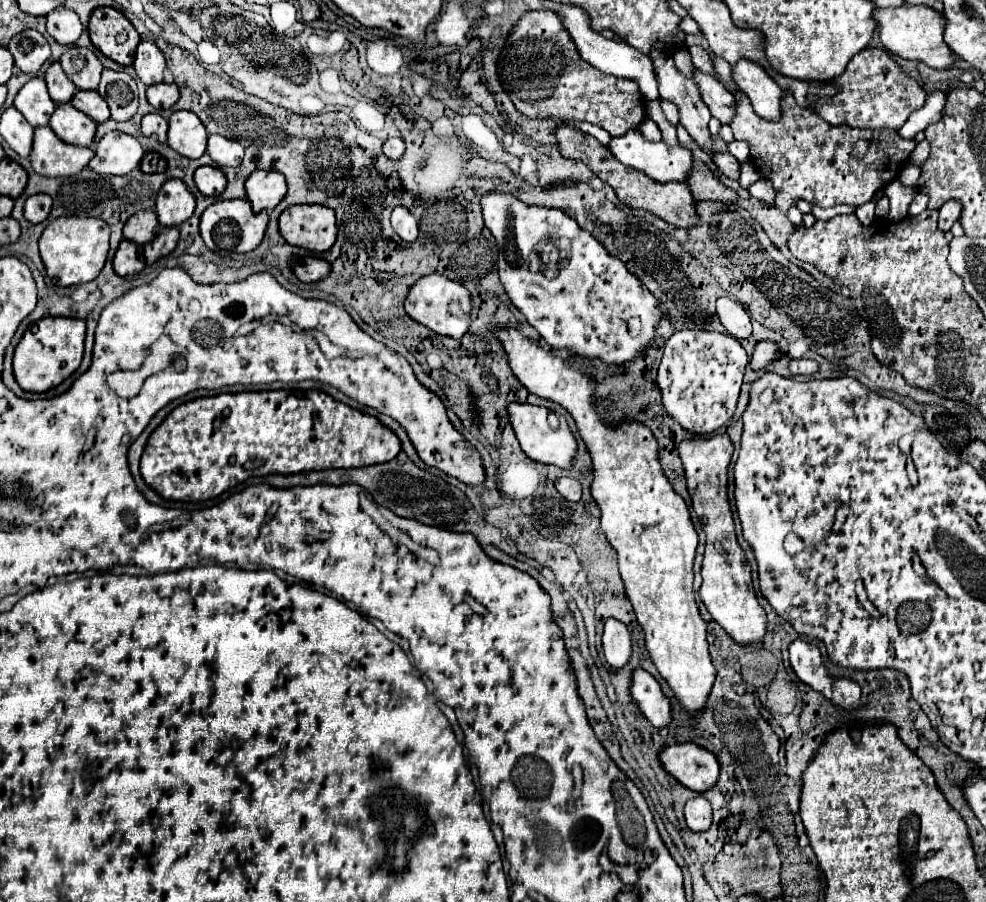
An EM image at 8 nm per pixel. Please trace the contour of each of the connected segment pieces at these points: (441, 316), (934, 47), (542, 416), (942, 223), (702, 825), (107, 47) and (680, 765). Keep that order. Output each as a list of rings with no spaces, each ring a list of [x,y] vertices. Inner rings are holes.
[[[439,274],[421,278],[419,282],[415,282],[415,286],[411,286],[409,296],[405,300],[405,310],[413,320],[427,326],[435,334],[443,334],[443,336],[451,336],[451,338],[465,336],[471,326],[471,294],[469,294],[469,290],[463,284],[443,278]]]
[[[899,6],[899,8],[887,8],[887,10],[875,10],[875,20],[881,32],[881,42],[883,46],[901,56],[901,58],[909,58],[909,60],[919,60],[931,68],[937,70],[947,70],[947,68],[955,68],[957,64],[957,56],[947,48],[945,40],[943,40],[943,32],[947,26],[947,20],[943,14],[927,8],[927,6]]]
[[[509,404],[509,420],[511,426],[517,434],[517,440],[523,448],[523,452],[541,464],[553,464],[557,468],[573,468],[575,464],[575,456],[577,456],[577,442],[575,436],[571,434],[565,418],[561,418],[561,428],[557,432],[553,432],[547,424],[547,416],[549,416],[549,408],[545,406],[531,406],[531,404]]]
[[[955,200],[945,202],[945,204],[939,208],[939,230],[947,232],[947,230],[951,228],[951,224],[959,218],[959,210],[961,210],[959,202],[955,202]]]
[[[703,796],[687,800],[685,822],[687,822],[687,828],[693,832],[705,832],[711,826],[711,806]]]
[[[97,8],[89,20],[89,36],[93,46],[121,66],[131,66],[137,44],[141,42],[133,24],[115,8]],[[127,32],[127,40],[117,42],[117,34]]]
[[[675,744],[659,754],[663,768],[693,792],[707,792],[719,780],[719,760],[695,744]]]

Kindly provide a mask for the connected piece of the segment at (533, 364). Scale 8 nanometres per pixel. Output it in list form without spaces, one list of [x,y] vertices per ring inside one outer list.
[[[499,330],[497,338],[509,354],[511,370],[521,380],[521,384],[529,392],[561,404],[575,418],[579,434],[593,458],[595,478],[591,484],[591,494],[601,508],[601,528],[609,544],[617,550],[625,592],[633,604],[637,622],[645,632],[645,646],[649,650],[649,656],[655,662],[659,674],[675,692],[677,700],[689,712],[697,712],[699,708],[703,708],[711,690],[711,682],[715,680],[715,668],[711,664],[709,646],[705,640],[705,622],[697,610],[693,596],[693,558],[697,550],[697,532],[693,528],[685,500],[671,488],[659,466],[653,434],[637,422],[625,422],[619,428],[613,428],[603,412],[593,408],[593,384],[589,382],[589,378],[585,374],[579,374],[579,370],[571,370],[561,358],[543,352],[537,342],[531,342],[515,330]]]

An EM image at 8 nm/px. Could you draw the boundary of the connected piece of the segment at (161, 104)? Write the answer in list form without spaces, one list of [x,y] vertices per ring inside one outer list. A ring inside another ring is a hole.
[[[153,84],[147,88],[147,100],[153,108],[167,110],[179,100],[179,88],[175,84]]]

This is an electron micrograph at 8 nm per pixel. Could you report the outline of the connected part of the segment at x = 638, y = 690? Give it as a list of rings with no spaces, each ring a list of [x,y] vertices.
[[[637,668],[633,674],[631,696],[639,704],[639,710],[643,712],[643,716],[655,728],[665,728],[671,722],[669,698],[663,694],[661,684],[643,668]]]

